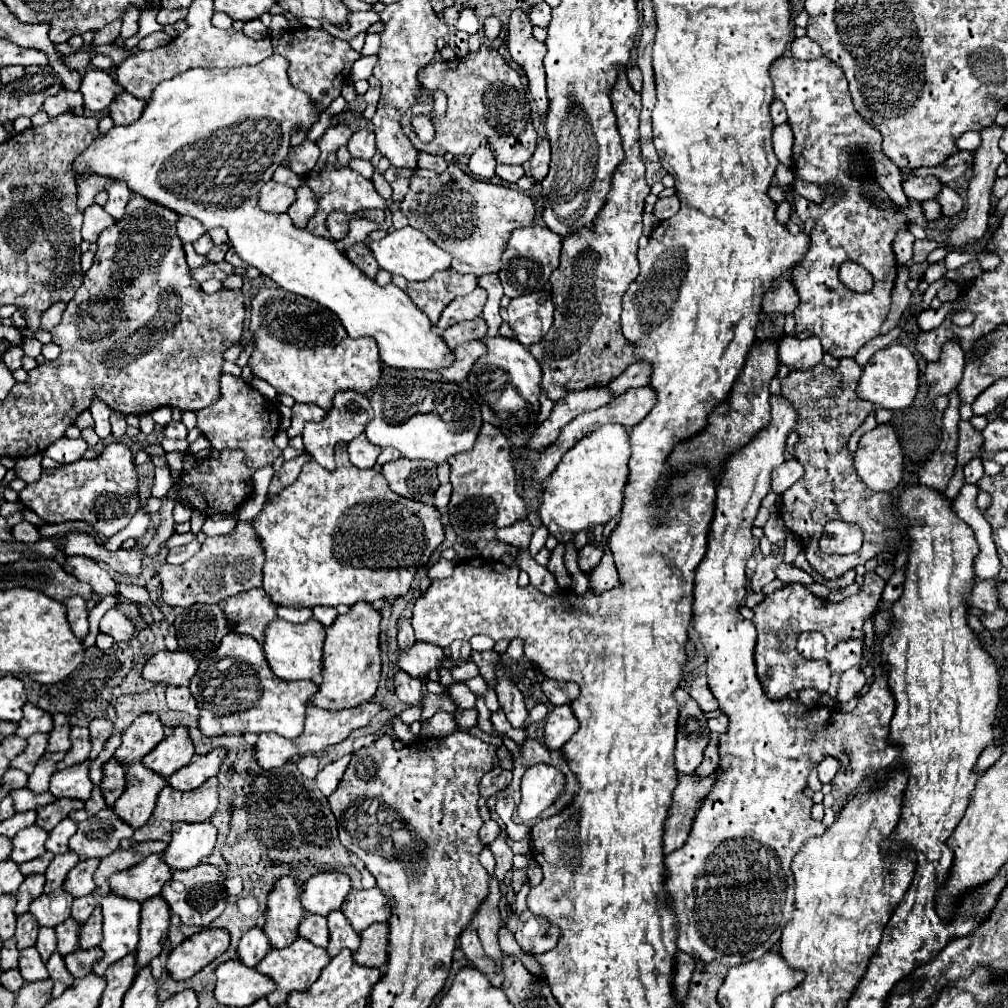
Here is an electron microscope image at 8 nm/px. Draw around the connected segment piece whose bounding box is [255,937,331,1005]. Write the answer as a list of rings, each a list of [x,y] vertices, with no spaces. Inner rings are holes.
[[[299,937],[293,945],[289,945],[289,947],[285,947],[285,949],[271,949],[271,951],[255,965],[255,969],[257,969],[259,973],[263,973],[263,975],[269,975],[269,977],[277,983],[277,989],[267,995],[267,1001],[269,1001],[271,1005],[283,1005],[285,999],[287,999],[287,995],[289,995],[291,991],[305,991],[305,989],[309,989],[309,987],[317,981],[319,973],[323,971],[323,967],[325,967],[329,961],[331,961],[331,959],[329,959],[329,955],[327,955],[327,951],[325,951],[323,947],[317,947],[317,945],[309,943],[307,939],[301,939],[301,937]]]

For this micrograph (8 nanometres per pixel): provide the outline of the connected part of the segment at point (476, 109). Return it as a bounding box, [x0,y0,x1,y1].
[401,45,537,165]

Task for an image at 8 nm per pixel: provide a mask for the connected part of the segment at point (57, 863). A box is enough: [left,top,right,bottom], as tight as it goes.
[45,851,79,893]

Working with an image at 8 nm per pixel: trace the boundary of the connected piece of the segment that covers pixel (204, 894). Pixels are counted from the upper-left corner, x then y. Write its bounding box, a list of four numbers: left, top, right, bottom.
[161,863,227,927]

